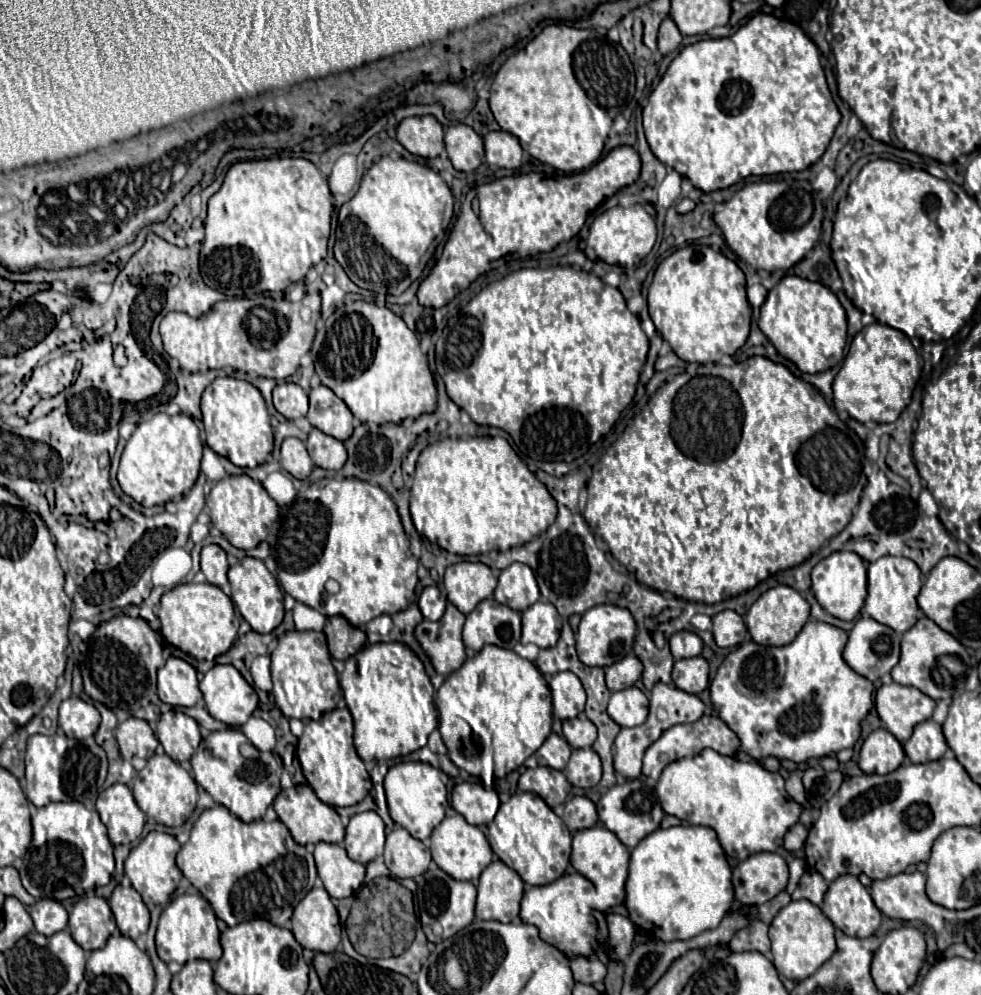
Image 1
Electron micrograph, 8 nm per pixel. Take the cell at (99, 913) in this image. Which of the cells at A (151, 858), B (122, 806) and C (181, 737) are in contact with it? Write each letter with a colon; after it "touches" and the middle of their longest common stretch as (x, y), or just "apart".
A: apart
B: apart
C: apart

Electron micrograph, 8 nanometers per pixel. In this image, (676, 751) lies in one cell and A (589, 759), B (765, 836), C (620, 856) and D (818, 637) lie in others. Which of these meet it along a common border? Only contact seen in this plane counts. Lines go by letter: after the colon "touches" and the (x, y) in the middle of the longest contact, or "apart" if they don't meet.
A: apart
B: touches (694, 756)
C: apart
D: touches (731, 730)

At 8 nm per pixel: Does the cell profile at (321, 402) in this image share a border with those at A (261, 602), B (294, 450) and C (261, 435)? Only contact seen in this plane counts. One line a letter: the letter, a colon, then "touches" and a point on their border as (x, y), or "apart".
A: apart
B: apart
C: apart

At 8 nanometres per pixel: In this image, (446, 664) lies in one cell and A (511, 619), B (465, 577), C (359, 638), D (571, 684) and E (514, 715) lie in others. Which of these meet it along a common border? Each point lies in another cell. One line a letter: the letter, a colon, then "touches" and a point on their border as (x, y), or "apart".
A: touches (461, 634)
B: touches (457, 608)
C: apart
D: apart
E: touches (459, 667)

